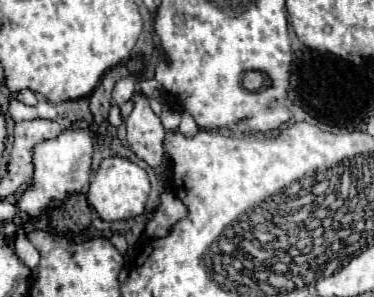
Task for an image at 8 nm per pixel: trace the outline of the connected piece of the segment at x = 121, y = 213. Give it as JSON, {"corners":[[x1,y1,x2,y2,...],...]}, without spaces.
{"corners":[[108,156,100,162,90,188,86,192,90,208,98,212,98,216,104,222,116,222,116,220,128,220,138,214,142,214,146,198,150,194,150,180,148,174,134,162,122,158,122,156]]}

